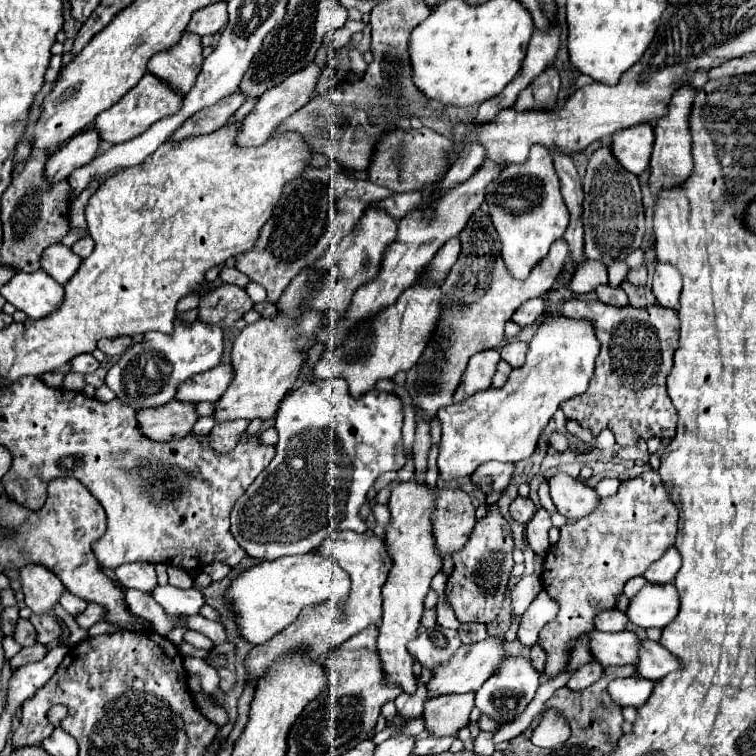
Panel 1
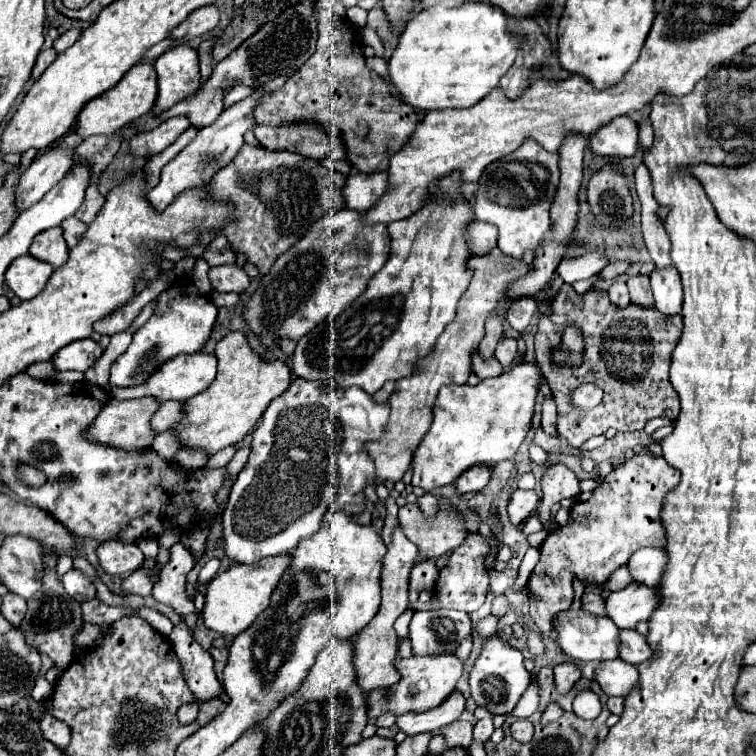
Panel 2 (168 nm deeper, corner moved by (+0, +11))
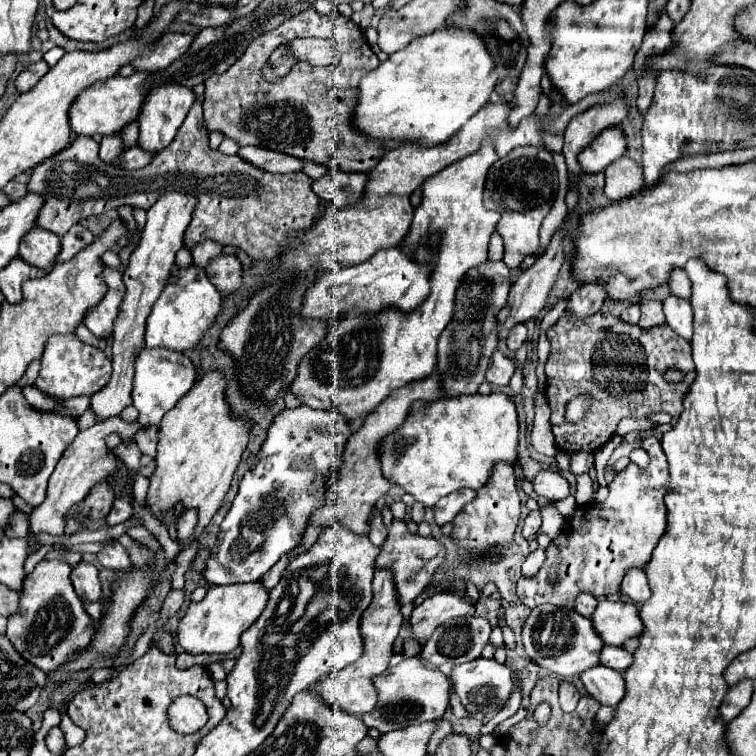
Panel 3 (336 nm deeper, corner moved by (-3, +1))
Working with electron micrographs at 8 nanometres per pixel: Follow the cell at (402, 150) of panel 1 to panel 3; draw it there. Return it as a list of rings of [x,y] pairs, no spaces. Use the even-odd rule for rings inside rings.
[[[311,6],[303,12],[299,12],[297,16],[287,18],[275,30],[261,32],[229,70],[225,70],[223,74],[213,74],[211,78],[207,78],[205,94],[203,94],[205,128],[209,132],[221,132],[223,136],[233,138],[239,146],[269,148],[269,150],[277,150],[277,152],[283,152],[283,154],[289,154],[289,156],[295,156],[301,160],[311,160],[317,164],[325,164],[329,168],[339,168],[343,172],[367,172],[367,170],[371,170],[371,166],[375,166],[375,162],[379,162],[379,158],[383,156],[381,144],[375,142],[373,138],[367,138],[367,136],[355,132],[351,126],[351,114],[353,114],[353,106],[357,102],[359,78],[379,64],[375,58],[367,56],[367,54],[373,54],[367,40],[361,38],[361,40],[349,44],[349,48],[341,54],[341,60],[337,66],[317,68],[317,66],[311,66],[311,64],[299,60],[293,64],[287,78],[283,76],[275,82],[269,82],[261,74],[265,62],[269,60],[271,52],[279,44],[287,44],[289,40],[295,40],[295,38],[333,38],[335,36],[333,28],[335,28],[333,18],[317,14],[317,10]]]

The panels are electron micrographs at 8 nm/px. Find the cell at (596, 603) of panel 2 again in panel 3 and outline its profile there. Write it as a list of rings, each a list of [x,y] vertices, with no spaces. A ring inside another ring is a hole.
[[[581,592],[577,598],[575,598],[575,612],[583,614],[585,618],[591,618],[593,610],[597,606],[597,598],[593,594],[587,594],[587,592]]]

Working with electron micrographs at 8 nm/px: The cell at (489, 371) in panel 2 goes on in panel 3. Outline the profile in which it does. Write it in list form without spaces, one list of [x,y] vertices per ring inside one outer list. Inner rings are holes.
[[[487,260],[487,262],[471,268],[463,276],[463,280],[461,280],[461,284],[457,288],[457,294],[455,294],[455,316],[447,324],[443,334],[439,336],[439,346],[437,346],[437,374],[441,378],[441,386],[443,386],[443,394],[445,396],[475,394],[479,384],[485,380],[483,374],[487,370],[491,354],[497,350],[497,340],[499,340],[499,334],[497,334],[497,314],[507,304],[509,288],[511,288],[511,270],[501,260],[497,260],[497,262]]]

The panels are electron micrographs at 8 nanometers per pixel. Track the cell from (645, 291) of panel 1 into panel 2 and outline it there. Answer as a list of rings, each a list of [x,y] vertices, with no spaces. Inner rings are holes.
[[[630,276],[628,278],[628,290],[630,290],[630,300],[632,304],[652,308],[654,298],[652,298],[652,288],[648,276]]]

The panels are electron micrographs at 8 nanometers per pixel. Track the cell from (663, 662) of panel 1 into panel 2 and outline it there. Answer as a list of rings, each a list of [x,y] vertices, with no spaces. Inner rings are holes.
[[[624,630],[620,632],[620,658],[628,664],[642,664],[650,660],[654,654],[652,646],[648,644],[646,636],[642,636],[638,630]]]

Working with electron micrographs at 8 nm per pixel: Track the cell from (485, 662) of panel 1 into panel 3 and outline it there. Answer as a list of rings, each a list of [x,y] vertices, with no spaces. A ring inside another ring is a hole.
[[[407,658],[401,664],[397,664],[395,668],[387,668],[385,672],[377,674],[373,678],[373,686],[377,690],[377,706],[373,712],[367,712],[361,716],[361,720],[365,722],[365,726],[379,730],[381,734],[391,732],[391,730],[399,730],[399,728],[407,728],[411,724],[421,724],[427,720],[435,720],[441,718],[449,706],[449,684],[447,684],[447,676],[437,672],[437,670],[429,670],[421,664],[421,658]]]

